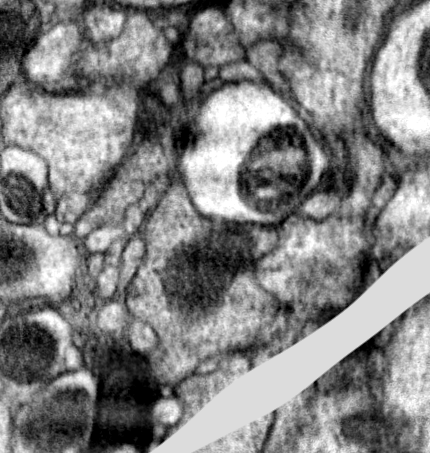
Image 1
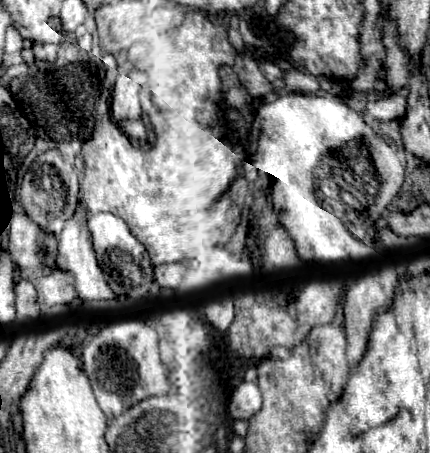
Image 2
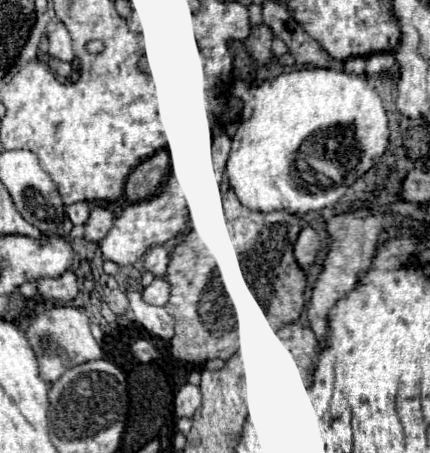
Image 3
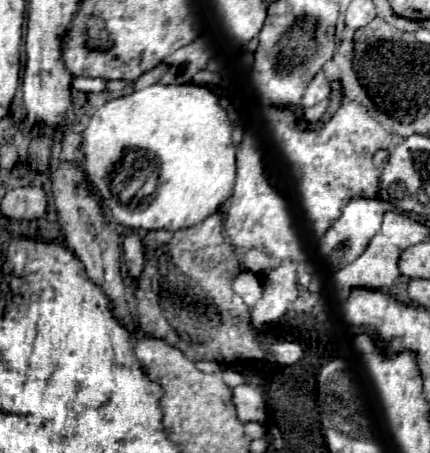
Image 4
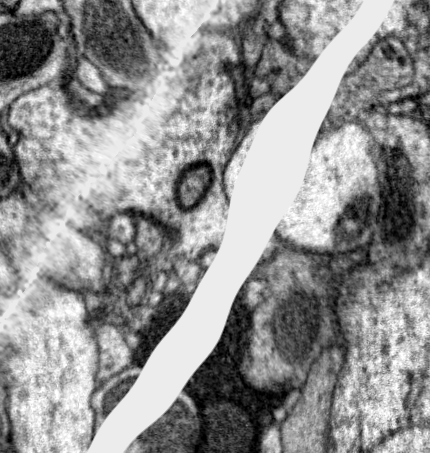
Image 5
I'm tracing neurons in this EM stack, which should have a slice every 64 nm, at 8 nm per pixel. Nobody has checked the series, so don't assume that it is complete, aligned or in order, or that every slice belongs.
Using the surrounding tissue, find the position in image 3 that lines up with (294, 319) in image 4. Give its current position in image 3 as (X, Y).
(130, 321)

